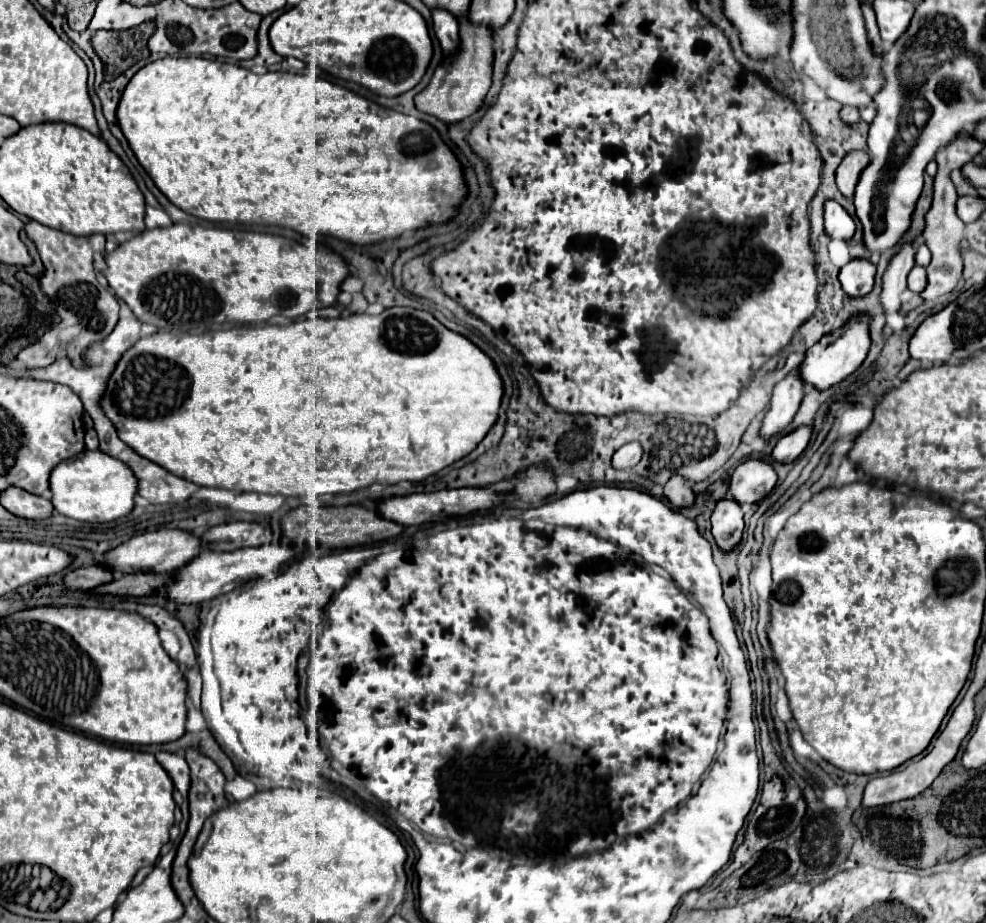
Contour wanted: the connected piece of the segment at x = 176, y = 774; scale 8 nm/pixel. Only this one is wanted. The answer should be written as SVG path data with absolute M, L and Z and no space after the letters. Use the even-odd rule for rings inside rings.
M157 752L155 758L165 768L165 772L173 780L173 786L181 792L181 796L187 798L191 776L189 776L189 766L187 766L185 758L181 754L175 754L175 752Z

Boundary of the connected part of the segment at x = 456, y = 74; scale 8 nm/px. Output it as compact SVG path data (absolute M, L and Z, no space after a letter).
M459 18L463 54L451 58L451 62L441 62L435 70L429 86L415 96L417 110L439 118L445 124L457 124L473 116L481 106L491 88L491 64L493 64L493 34L483 26L471 26L469 18Z

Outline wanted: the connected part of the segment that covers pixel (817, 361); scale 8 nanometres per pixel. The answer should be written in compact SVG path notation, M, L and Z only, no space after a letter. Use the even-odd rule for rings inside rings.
M857 316L853 320L849 320L845 326L839 328L839 332L831 332L827 336L821 338L821 342L817 342L815 346L811 346L805 352L803 362L799 364L799 378L817 388L817 390L827 390L839 382L843 382L845 378L849 378L865 360L867 352L869 352L869 318L867 316Z

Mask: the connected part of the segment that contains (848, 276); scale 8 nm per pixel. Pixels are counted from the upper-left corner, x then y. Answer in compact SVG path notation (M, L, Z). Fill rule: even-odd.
M851 260L841 268L839 282L847 296L865 296L873 290L875 284L875 266L869 260Z

